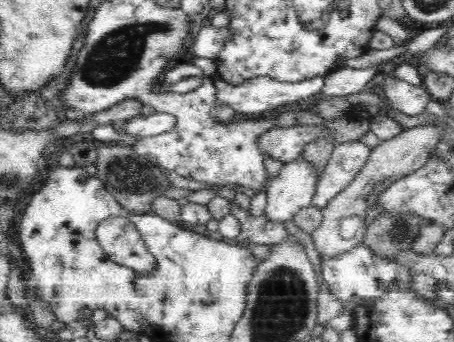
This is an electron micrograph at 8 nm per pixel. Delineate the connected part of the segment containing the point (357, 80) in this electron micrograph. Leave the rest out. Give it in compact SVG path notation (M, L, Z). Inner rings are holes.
M380 66L367 69L354 67L338 67L326 74L322 94L331 96L347 96L350 93L363 91L368 81L379 71Z

